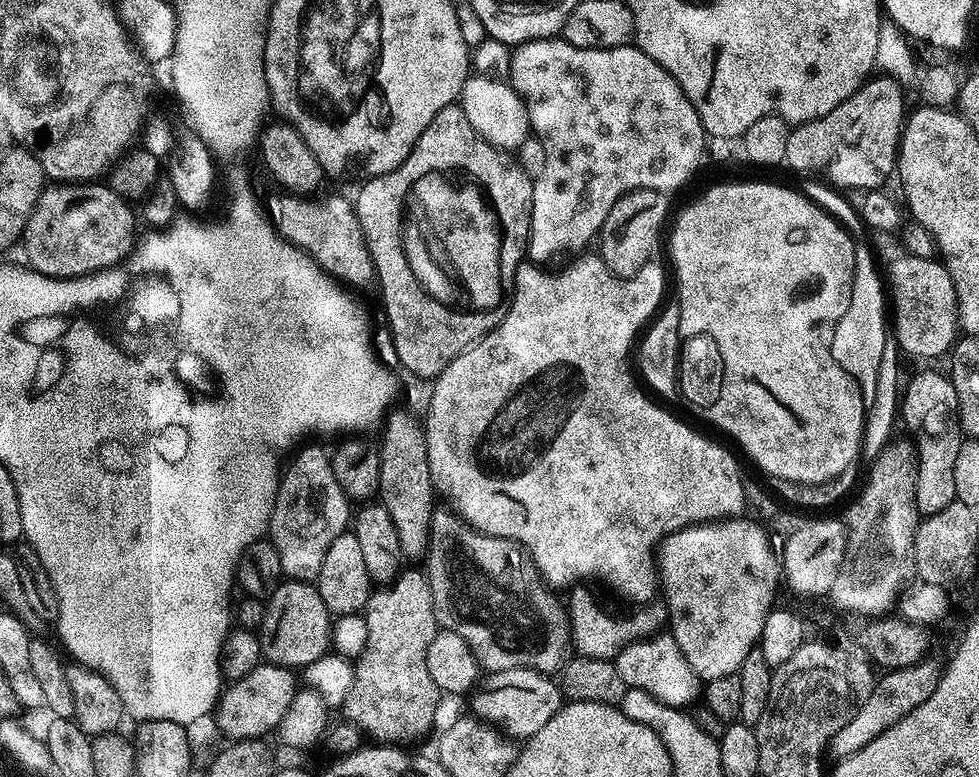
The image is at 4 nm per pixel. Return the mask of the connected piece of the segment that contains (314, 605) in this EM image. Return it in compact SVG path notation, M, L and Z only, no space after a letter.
M289 580L276 585L264 605L264 621L258 630L263 659L283 668L303 670L310 662L322 658L330 648L333 617L322 602L315 583L307 580Z

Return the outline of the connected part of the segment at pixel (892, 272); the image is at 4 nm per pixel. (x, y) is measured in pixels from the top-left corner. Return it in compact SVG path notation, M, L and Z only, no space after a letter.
M906 254L898 262L887 265L886 288L890 293L890 320L893 325L896 323L896 340L901 350L920 360L947 357L961 327L954 282L943 263L936 258Z

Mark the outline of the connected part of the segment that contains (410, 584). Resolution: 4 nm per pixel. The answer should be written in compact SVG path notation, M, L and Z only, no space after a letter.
M419 567L408 568L393 584L387 584L380 586L385 588L377 587L364 607L362 615L368 631L366 650L355 657L354 686L350 686L350 694L346 694L342 709L343 715L348 715L345 717L357 728L380 736L412 731L416 725L435 716L436 703L442 699L434 678L430 678L430 670L426 670L426 650L430 650L430 642L434 642L438 631L428 577Z

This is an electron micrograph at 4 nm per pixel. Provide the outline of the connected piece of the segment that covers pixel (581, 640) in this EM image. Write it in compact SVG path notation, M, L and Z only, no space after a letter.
M569 587L568 600L566 599L570 644L576 656L615 661L621 649L635 640L644 640L647 636L655 635L668 624L668 605L663 602L649 602L632 610L636 612L629 616L611 616L596 605L590 589L580 587Z

